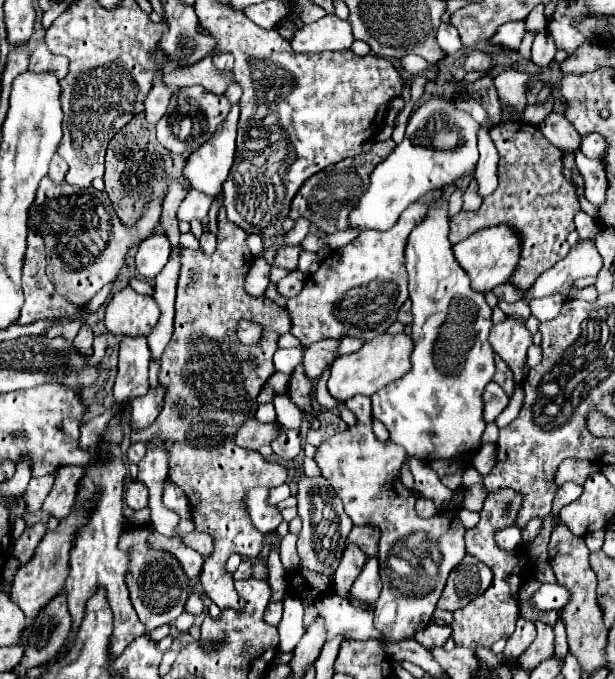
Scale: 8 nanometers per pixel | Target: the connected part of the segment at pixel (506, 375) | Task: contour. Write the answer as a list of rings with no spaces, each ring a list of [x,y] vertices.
[[[498,355],[494,357],[494,363],[496,363],[496,373],[494,373],[492,381],[494,381],[494,383],[498,383],[498,385],[506,391],[506,395],[508,395],[508,397],[512,397],[512,393],[514,393],[512,371],[508,369],[508,365],[506,365],[506,363],[502,363],[502,359],[500,359]]]

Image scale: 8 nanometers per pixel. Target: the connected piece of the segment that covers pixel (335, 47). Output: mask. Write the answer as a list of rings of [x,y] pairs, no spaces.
[[[326,15],[316,23],[300,27],[292,37],[292,49],[296,53],[322,53],[350,49],[354,37],[348,21],[336,15]]]

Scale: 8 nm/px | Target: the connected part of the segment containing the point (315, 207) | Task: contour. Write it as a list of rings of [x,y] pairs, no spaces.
[[[382,141],[382,143],[374,143],[372,149],[368,153],[360,153],[356,157],[344,159],[336,165],[326,167],[324,171],[312,175],[296,193],[296,197],[290,203],[290,219],[298,219],[298,217],[306,217],[314,227],[320,229],[320,233],[336,233],[336,231],[344,231],[346,229],[346,219],[352,207],[356,207],[360,195],[364,193],[364,187],[368,187],[370,183],[370,173],[374,171],[374,167],[384,161],[392,149],[394,149],[394,141]]]

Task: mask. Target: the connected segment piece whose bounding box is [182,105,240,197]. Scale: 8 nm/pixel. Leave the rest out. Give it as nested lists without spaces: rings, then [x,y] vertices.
[[[232,105],[228,117],[224,119],[224,123],[220,123],[220,127],[216,129],[216,135],[212,135],[212,139],[208,139],[200,149],[196,149],[194,153],[190,153],[190,157],[184,163],[182,175],[190,181],[192,189],[198,189],[210,197],[216,197],[222,193],[222,185],[224,179],[230,173],[230,167],[234,163],[234,151],[236,151],[236,123],[238,123],[238,115],[240,115],[240,105]]]

